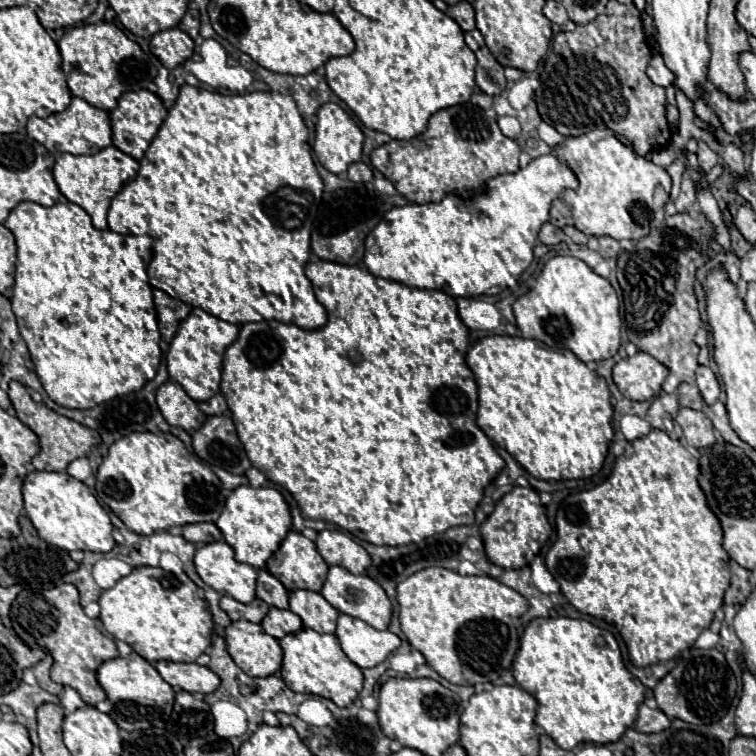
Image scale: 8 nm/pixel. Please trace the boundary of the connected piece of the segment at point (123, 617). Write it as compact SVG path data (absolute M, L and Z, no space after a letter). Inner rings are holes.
M136 567L128 577L122 577L114 585L114 589L102 591L98 603L100 603L100 621L104 629L114 639L126 641L138 655L142 655L150 663L158 663L158 661L192 663L212 643L212 631L214 631L212 613L206 607L206 601L198 595L198 587L194 585L194 581L186 575L184 581L180 581L176 575L160 567Z

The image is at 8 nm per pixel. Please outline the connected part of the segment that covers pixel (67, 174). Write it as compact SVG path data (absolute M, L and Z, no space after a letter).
M106 147L106 149L98 151L96 155L62 153L62 155L58 155L52 173L54 173L60 193L70 203L80 205L92 217L92 223L96 229L108 229L106 215L110 209L110 201L114 199L114 195L118 191L122 191L122 187L126 183L134 181L134 177L138 175L138 161L132 159L130 155L122 153L116 147Z

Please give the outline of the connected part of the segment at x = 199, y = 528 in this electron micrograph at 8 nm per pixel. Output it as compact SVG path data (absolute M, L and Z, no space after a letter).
M192 523L184 527L182 533L190 543L194 545L206 545L222 539L222 531L216 527L216 523Z

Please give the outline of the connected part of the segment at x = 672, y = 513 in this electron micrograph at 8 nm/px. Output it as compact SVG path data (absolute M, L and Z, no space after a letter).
M652 429L646 437L640 437L632 443L628 443L628 449L624 455L620 455L616 459L614 465L614 473L610 479L606 479L602 485L590 489L590 491L582 491L582 493L574 493L570 497L566 497L558 509L556 515L556 543L552 545L552 549L546 555L546 567L548 571L554 575L554 579L560 583L564 597L580 611L598 619L604 619L606 623L612 623L622 639L628 645L630 651L630 659L636 667L648 667L660 661L668 661L674 659L676 655L680 655L686 647L694 645L694 641L698 639L698 635L710 627L716 609L722 607L724 603L724 593L730 587L730 569L728 569L728 553L722 547L724 535L722 535L722 525L718 521L718 517L712 513L712 509L708 507L706 495L698 483L700 477L700 463L698 459L678 441L678 439L670 439L664 431Z

